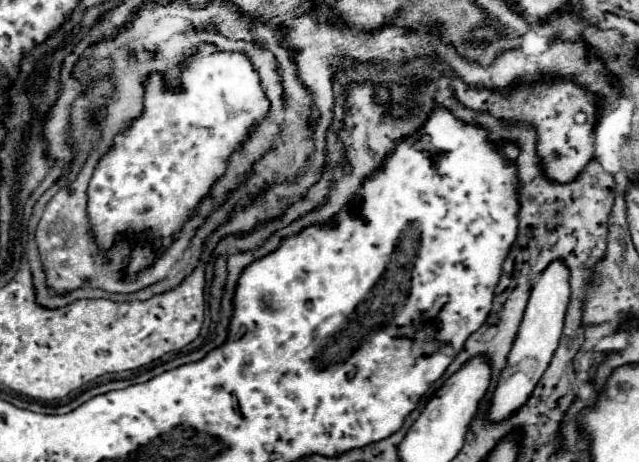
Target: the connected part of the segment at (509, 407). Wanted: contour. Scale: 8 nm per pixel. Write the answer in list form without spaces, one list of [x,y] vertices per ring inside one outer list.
[[[556,260],[540,274],[540,278],[536,280],[536,284],[532,288],[522,324],[518,328],[516,340],[514,340],[512,350],[506,360],[506,366],[504,366],[500,380],[490,396],[490,408],[486,412],[488,422],[492,422],[492,424],[504,422],[504,418],[512,418],[512,414],[516,414],[516,410],[520,410],[520,406],[524,406],[524,402],[528,402],[532,390],[536,388],[538,380],[542,378],[544,370],[550,364],[554,350],[558,348],[568,300],[570,300],[568,268],[564,266],[564,262]]]

